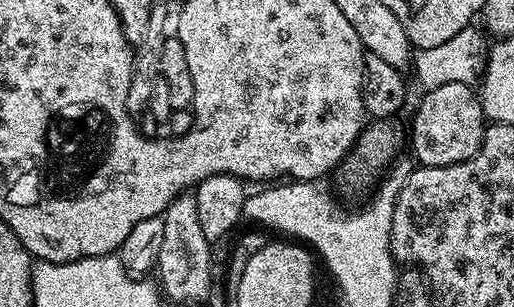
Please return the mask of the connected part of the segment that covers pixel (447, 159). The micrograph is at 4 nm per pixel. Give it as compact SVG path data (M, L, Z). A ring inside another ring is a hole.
M445 83L424 93L412 117L412 153L421 166L446 167L470 159L482 147L486 118L477 90L466 83Z

